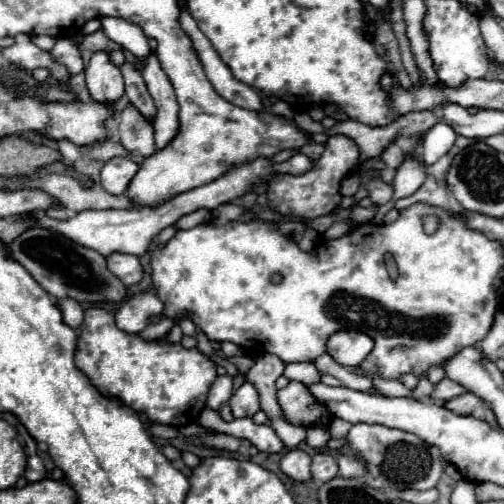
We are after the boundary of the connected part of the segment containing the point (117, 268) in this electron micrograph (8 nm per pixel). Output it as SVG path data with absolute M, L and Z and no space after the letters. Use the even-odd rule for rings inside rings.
M113 253L107 257L107 261L109 261L109 269L113 269L113 273L117 273L117 277L125 281L125 285L135 285L143 279L143 265L139 257Z

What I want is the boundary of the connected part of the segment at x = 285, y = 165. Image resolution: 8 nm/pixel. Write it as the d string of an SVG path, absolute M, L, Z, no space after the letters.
M295 153L293 157L289 157L283 163L275 163L273 171L275 173L291 173L291 175L299 175L305 173L311 167L311 159L305 153Z

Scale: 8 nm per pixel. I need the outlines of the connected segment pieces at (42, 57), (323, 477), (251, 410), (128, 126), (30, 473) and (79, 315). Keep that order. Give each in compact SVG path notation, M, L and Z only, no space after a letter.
M17 35L15 37L15 45L11 47L3 47L1 49L1 55L9 61L9 63L15 63L15 65L21 65L23 69L27 71L33 71L37 67L47 67L53 77L57 77L59 81L67 81L69 79L69 71L55 63L49 55L49 51L43 51L39 49L37 45L31 43L31 37L29 35Z
M319 451L313 455L313 461L311 461L311 475L313 479L317 481L331 481L335 475L337 475L337 461L333 459L333 455L325 453L325 451Z
M243 383L229 401L233 417L253 417L259 411L259 395L251 383Z
M127 105L121 111L119 137L121 137L121 145L127 151L139 151L143 157L155 153L153 125L133 105Z
M33 455L33 457L29 457L27 459L27 469L25 469L25 479L29 481L29 483L33 483L33 481L39 481L39 479L45 479L45 467L43 467L43 461L37 457L37 455Z
M59 301L59 309L63 313L63 321L73 327L73 329L79 329L83 325L83 309L81 305L77 305L77 301Z

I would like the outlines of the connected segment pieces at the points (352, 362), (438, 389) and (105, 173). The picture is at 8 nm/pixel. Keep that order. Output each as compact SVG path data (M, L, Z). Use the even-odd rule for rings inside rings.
M335 331L327 339L327 353L345 367L357 367L371 353L373 339L361 331Z
M441 379L441 381L435 385L435 389L433 389L433 393L431 393L431 399L445 403L445 401L451 401L451 399L463 395L465 391L467 391L467 389L465 389L463 385L455 383L455 381L451 381L451 379Z
M113 157L105 163L101 169L101 185L111 195L123 195L131 183L131 179L137 175L139 163L135 163L129 157Z

